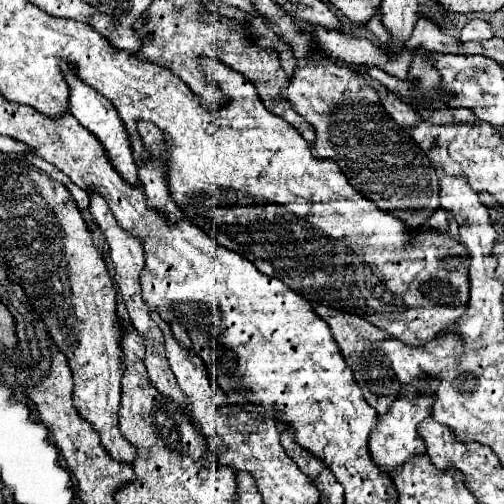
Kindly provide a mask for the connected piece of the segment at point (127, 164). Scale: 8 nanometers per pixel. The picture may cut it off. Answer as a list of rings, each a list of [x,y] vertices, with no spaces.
[[[64,63],[62,71],[64,71],[64,77],[70,87],[70,107],[68,107],[70,113],[80,121],[80,125],[84,125],[92,135],[96,135],[96,139],[102,143],[102,147],[108,155],[108,161],[118,171],[118,175],[122,179],[126,179],[128,185],[138,185],[138,167],[132,157],[132,145],[130,145],[128,133],[124,133],[124,123],[120,119],[116,107],[106,97],[102,97],[94,87],[88,87],[84,81],[76,79],[76,69],[72,69],[70,63]]]

